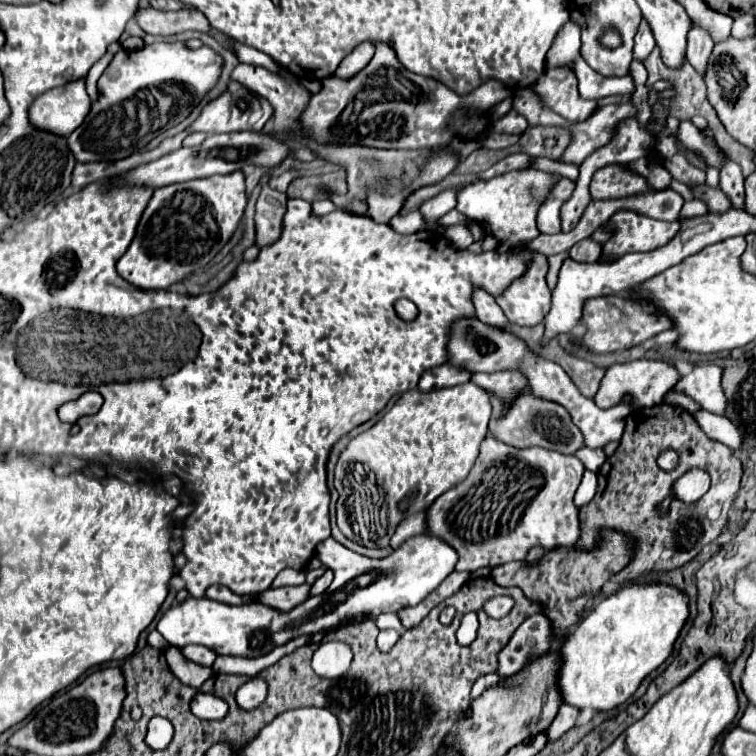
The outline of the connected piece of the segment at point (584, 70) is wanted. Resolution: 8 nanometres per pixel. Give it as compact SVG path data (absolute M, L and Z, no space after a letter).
M579 67L575 71L577 79L579 79L579 95L583 99L601 99L607 95L615 95L615 93L629 93L635 89L633 85L633 77L603 77L597 71L589 69L589 67Z

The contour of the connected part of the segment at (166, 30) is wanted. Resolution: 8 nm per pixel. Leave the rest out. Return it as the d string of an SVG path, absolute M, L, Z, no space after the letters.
M143 9L137 11L137 21L145 33L151 35L177 35L183 31L209 29L209 21L199 11L159 11Z

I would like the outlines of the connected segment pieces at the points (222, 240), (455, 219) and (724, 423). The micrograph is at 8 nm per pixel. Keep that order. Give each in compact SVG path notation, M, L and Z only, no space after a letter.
M233 171L229 175L213 175L213 177L205 177L205 179L175 183L175 185L153 191L153 195L141 215L137 233L135 233L129 249L117 261L117 273L141 289L167 289L169 285L183 281L183 277L191 275L197 269L203 269L217 255L217 251L231 239L233 231L237 229L237 225L243 217L245 205L247 205L245 177L241 171Z
M455 209L453 211L449 211L449 213L445 213L441 219L437 219L437 225L443 225L443 227L447 227L447 225L457 225L457 223L465 223L467 221L467 217L463 217L461 213L457 213Z
M701 409L699 413L693 413L693 417L697 419L697 423L703 427L703 431L711 437L717 439L721 443L725 443L731 449L741 449L743 447L743 433L737 425L733 425L727 417L719 417L713 413L705 413L705 409Z

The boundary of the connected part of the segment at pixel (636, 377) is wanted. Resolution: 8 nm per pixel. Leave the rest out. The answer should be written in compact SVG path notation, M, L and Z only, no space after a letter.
M641 359L641 361L631 361L631 363L621 363L621 365L609 365L605 369L605 377L601 381L601 387L595 395L595 405L599 409L609 409L617 403L617 399L621 399L621 395L633 395L633 407L653 407L657 403L663 401L663 395L667 391L671 391L677 381L681 379L681 373L677 371L675 365L667 363L667 361L649 361L649 359Z

